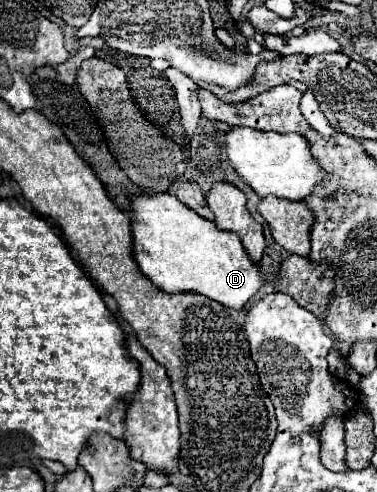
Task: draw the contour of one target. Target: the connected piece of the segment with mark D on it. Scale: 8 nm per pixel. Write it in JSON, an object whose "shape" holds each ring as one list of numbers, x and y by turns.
{"shape":[[169,193,135,195,131,199,131,223,135,261,139,269,163,291,197,291,229,309,243,309,245,303,269,283,261,263,251,261,241,239,233,231,221,231,213,221,199,217]]}

